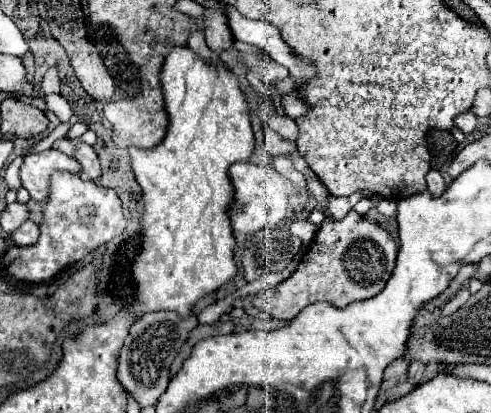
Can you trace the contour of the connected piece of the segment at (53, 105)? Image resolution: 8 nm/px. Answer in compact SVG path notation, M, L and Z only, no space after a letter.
M47 94L45 100L47 100L47 110L55 112L55 116L61 122L69 122L71 120L71 106L69 106L69 102L63 96L59 96L59 94Z

